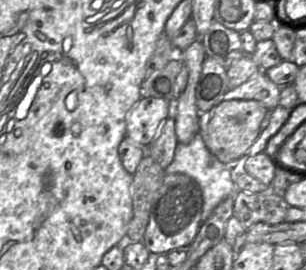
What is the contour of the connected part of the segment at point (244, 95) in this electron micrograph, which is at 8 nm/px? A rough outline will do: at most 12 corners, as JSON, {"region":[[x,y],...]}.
{"region":[[259,70],[222,100],[255,100],[272,110],[281,88]]}

